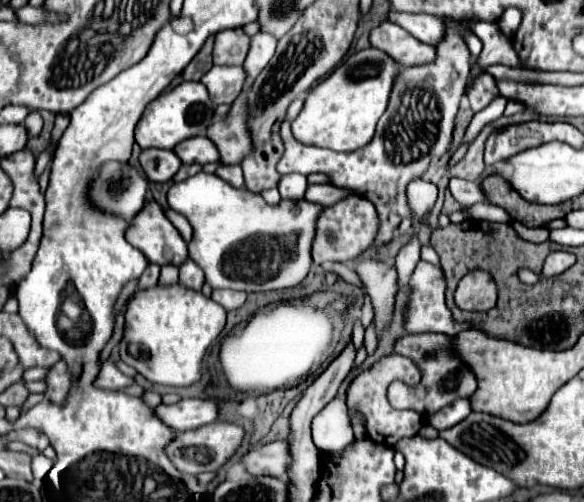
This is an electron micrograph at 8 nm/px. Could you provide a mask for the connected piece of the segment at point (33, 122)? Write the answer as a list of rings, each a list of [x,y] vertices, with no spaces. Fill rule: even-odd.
[[[33,110],[33,112],[29,112],[29,116],[27,116],[27,120],[25,120],[23,124],[27,126],[27,130],[29,130],[29,136],[35,136],[35,134],[39,134],[39,132],[41,132],[43,118],[41,118],[41,114],[39,114],[37,110]]]

